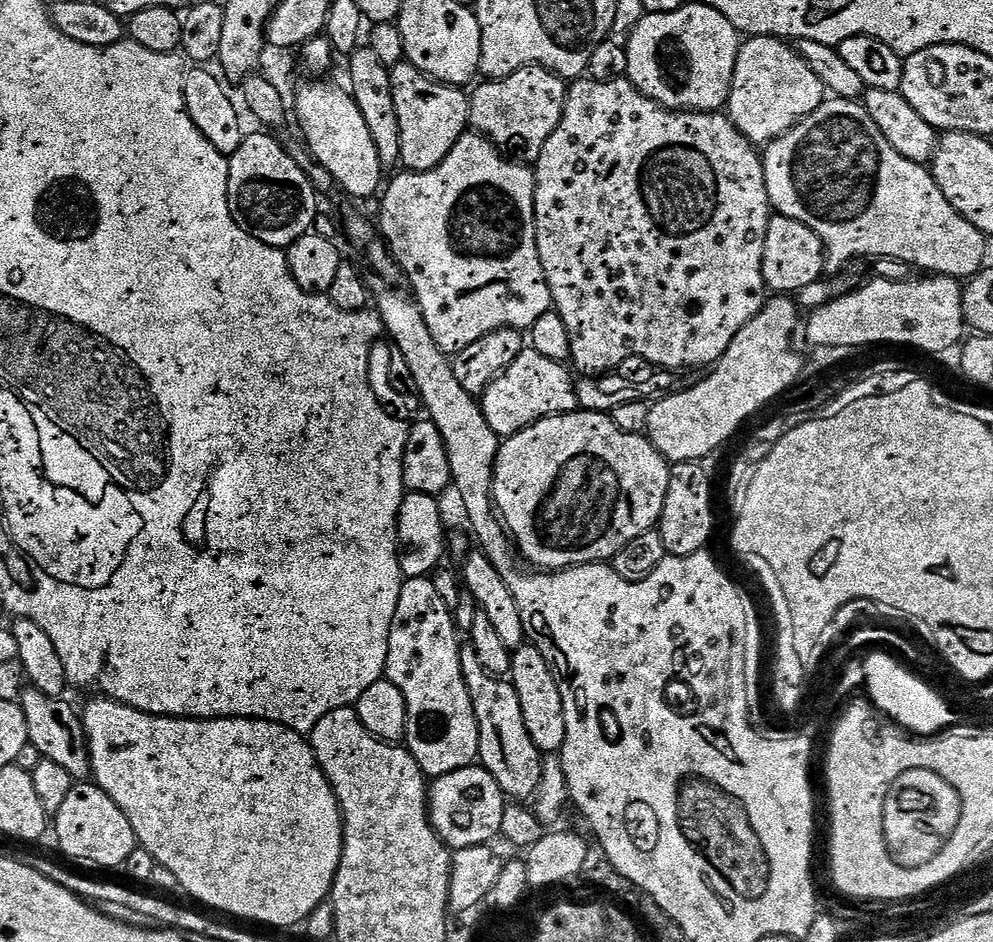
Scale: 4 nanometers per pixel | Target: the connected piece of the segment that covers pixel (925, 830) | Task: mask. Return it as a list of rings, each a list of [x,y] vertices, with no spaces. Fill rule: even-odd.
[[[918,766],[904,768],[898,776],[888,782],[882,802],[886,804],[886,830],[890,840],[890,862],[900,870],[918,870],[942,858],[948,844],[954,840],[960,820],[964,818],[964,806],[970,802],[956,798],[952,792],[952,782],[940,772]]]

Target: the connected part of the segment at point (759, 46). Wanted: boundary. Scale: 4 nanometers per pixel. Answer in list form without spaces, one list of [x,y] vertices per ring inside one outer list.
[[[754,36],[743,41],[734,66],[726,115],[747,140],[757,146],[771,144],[798,121],[814,114],[825,99],[824,83],[818,74],[814,74],[814,70],[810,70],[810,66],[806,66],[791,43],[774,36]]]

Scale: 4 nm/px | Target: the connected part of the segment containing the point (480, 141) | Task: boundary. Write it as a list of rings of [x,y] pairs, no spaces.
[[[465,134],[461,136],[459,142],[454,146],[454,150],[450,150],[450,154],[442,163],[429,172],[410,172],[407,170],[401,171],[401,176],[396,176],[392,181],[387,181],[386,187],[383,189],[382,197],[384,201],[380,204],[380,228],[378,224],[378,232],[382,235],[384,244],[387,245],[388,251],[391,253],[392,259],[398,265],[399,271],[404,271],[408,275],[408,280],[412,283],[411,295],[414,297],[417,304],[420,305],[420,312],[426,318],[426,326],[430,326],[430,334],[434,338],[434,342],[444,351],[445,354],[455,354],[466,350],[466,346],[472,346],[474,342],[478,342],[478,338],[482,338],[486,334],[490,334],[499,328],[519,328],[527,330],[534,326],[534,322],[538,322],[538,318],[542,318],[542,314],[553,311],[552,295],[550,294],[550,286],[546,282],[546,274],[542,270],[542,258],[538,258],[538,242],[536,241],[536,219],[534,218],[534,190],[536,189],[536,173],[529,165],[523,162],[517,162],[515,159],[509,158],[501,153],[500,149],[495,144],[491,144],[486,136],[479,134]]]

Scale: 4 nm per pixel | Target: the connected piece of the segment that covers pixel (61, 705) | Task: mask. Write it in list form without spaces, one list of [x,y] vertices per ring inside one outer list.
[[[28,686],[21,692],[18,703],[22,706],[22,714],[26,714],[26,730],[28,731],[28,742],[33,749],[40,751],[39,755],[45,760],[56,763],[70,774],[73,781],[84,782],[91,777],[92,759],[88,753],[88,736],[84,733],[84,722],[79,711],[76,712],[67,704],[67,699],[59,696],[47,696],[42,690]]]

